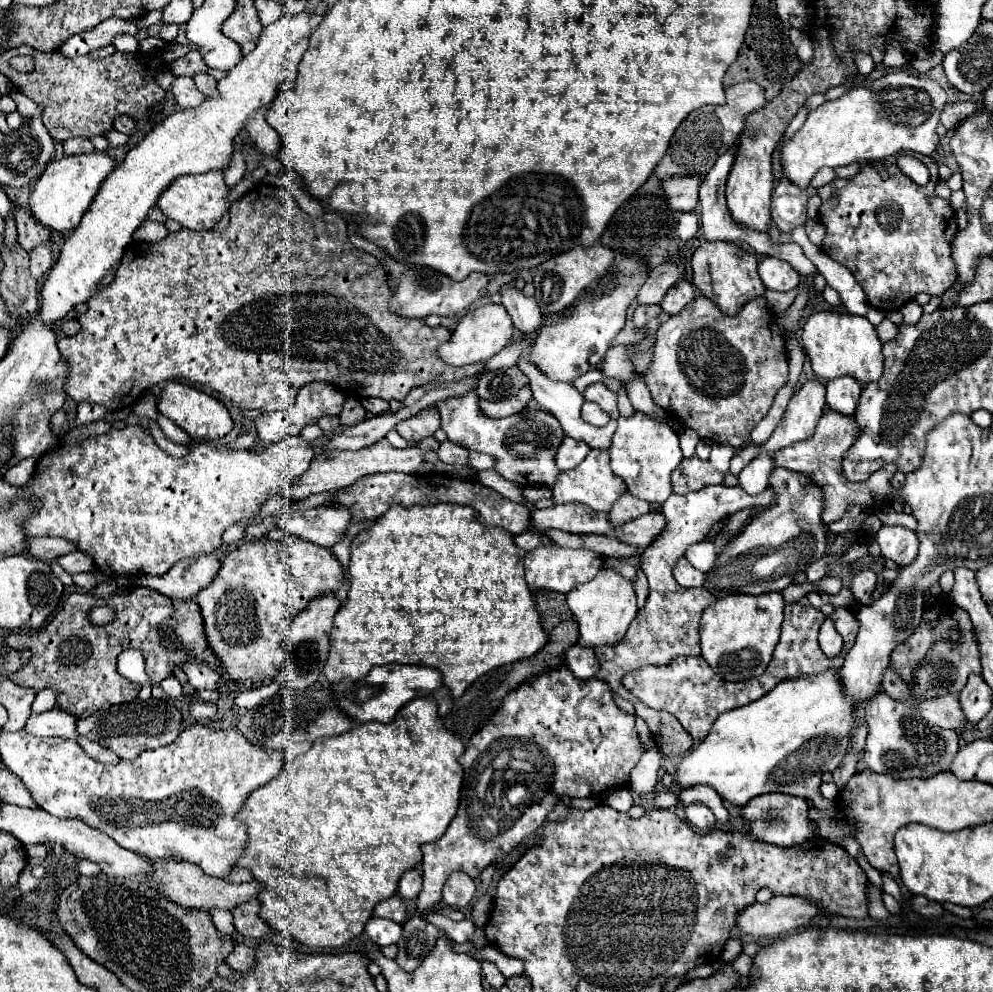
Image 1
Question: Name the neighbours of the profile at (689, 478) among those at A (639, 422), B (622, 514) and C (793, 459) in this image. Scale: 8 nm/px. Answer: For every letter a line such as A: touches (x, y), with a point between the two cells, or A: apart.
A: touches (670, 475)
B: apart
C: apart

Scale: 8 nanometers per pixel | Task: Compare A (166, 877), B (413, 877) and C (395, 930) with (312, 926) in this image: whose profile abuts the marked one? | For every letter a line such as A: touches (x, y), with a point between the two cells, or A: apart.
A: touches (262, 886)
B: touches (401, 876)
C: touches (365, 924)

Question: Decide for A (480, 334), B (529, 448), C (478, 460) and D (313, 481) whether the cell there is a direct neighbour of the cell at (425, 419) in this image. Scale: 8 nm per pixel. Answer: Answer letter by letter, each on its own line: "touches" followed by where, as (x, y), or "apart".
A: apart
B: touches (438, 414)
C: apart
D: touches (423, 438)

